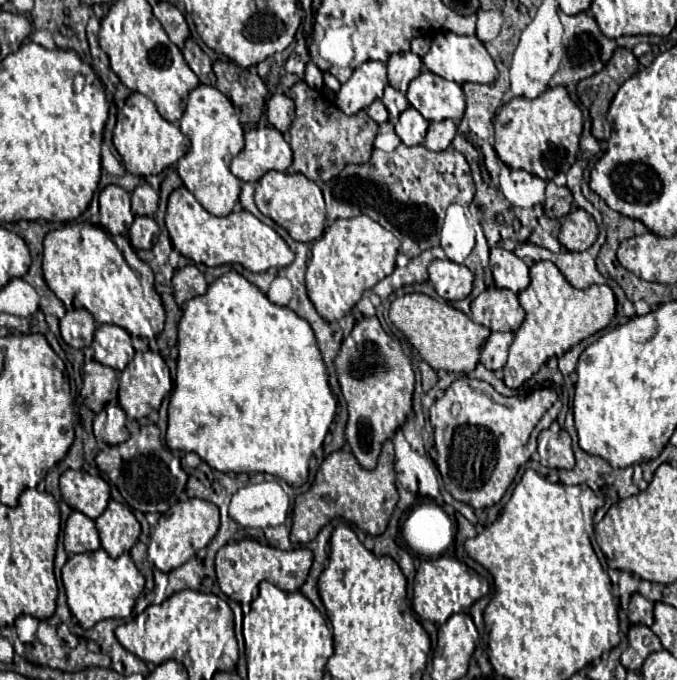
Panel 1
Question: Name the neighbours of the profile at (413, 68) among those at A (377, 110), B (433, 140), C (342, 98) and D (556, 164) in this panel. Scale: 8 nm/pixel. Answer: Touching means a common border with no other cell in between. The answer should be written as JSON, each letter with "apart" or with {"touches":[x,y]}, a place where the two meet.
{"A":"apart","B":"apart","C":{"touches":[387,74]},"D":"apart"}

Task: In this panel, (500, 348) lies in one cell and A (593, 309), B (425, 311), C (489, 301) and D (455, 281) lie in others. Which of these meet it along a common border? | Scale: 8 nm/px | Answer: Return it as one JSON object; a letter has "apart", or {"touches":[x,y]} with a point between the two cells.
{"A":{"touches":[508,352]},"B":{"touches":[481,347]},"C":{"touches":[502,331]},"D":"apart"}

